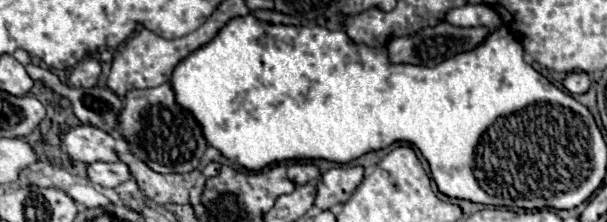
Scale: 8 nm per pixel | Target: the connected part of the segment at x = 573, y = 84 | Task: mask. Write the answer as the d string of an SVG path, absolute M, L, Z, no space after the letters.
M570 72L566 74L564 78L564 88L570 92L570 94L580 94L580 92L586 92L590 88L590 78L586 72Z

